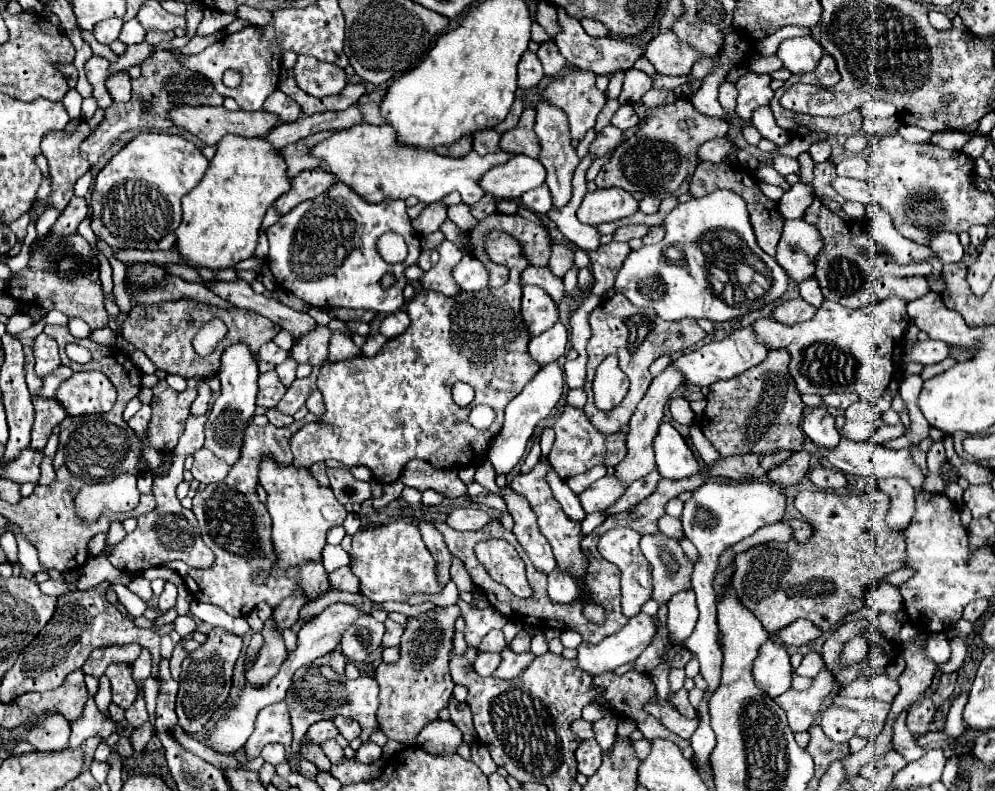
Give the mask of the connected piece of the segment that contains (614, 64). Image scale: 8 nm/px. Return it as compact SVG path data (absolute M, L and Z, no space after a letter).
M559 8L559 32L555 34L555 44L557 44L559 52L565 56L567 62L571 62L577 68L591 70L595 74L611 74L615 70L629 70L645 54L639 44L633 44L627 38L619 38L619 36L613 36L613 34L603 36L603 38L589 36L583 30L581 22L577 18L569 16L567 12L563 12L561 8Z

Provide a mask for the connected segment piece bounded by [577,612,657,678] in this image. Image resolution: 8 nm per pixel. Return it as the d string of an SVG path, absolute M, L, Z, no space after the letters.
M639 612L619 632L615 632L615 636L609 636L599 644L581 642L577 648L579 670L595 678L635 660L649 646L655 630L657 626L653 620Z

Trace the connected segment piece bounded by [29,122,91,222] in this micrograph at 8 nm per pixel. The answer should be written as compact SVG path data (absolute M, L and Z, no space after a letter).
M79 122L77 124L77 130L75 132L65 132L65 130L57 130L57 132L47 132L41 140L41 152L43 156L47 158L49 162L49 180L51 180L51 194L45 198L45 200L39 200L39 202L33 202L31 206L31 222L37 222L45 210L49 208L55 208L55 210L63 210L69 200L73 198L73 186L75 182L87 174L91 170L91 164L81 158L81 152L79 152L79 144L91 134L91 126L87 122Z

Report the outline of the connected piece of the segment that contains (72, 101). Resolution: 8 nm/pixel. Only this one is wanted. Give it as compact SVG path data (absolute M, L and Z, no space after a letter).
M70 88L64 96L62 102L69 112L69 117L73 120L79 120L81 117L81 105L83 98L75 88Z

